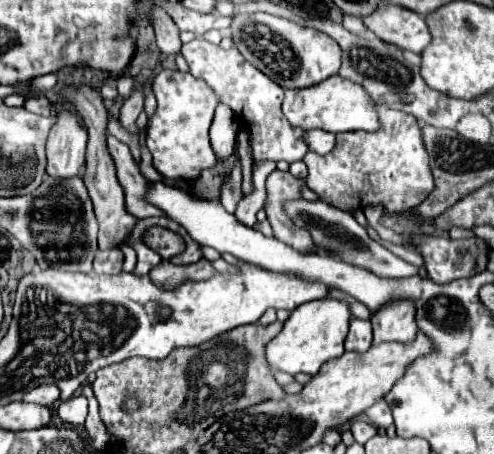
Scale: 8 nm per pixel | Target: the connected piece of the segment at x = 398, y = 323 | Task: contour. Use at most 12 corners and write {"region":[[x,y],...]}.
{"region":[[390,301],[372,315],[374,343],[410,343],[414,301]]}

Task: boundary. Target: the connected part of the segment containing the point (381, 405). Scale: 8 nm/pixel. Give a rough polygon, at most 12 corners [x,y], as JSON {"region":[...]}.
{"region":[[384,399],[366,409],[370,423],[378,427],[390,427],[392,413]]}

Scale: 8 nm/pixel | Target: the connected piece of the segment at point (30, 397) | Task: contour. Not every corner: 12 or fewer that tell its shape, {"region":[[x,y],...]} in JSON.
{"region":[[40,385],[24,401],[50,407],[58,401],[56,385]]}

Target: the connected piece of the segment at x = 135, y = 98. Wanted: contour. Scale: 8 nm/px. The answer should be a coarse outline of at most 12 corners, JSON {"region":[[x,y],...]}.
{"region":[[134,89],[120,109],[120,125],[136,135],[144,107],[142,89]]}

